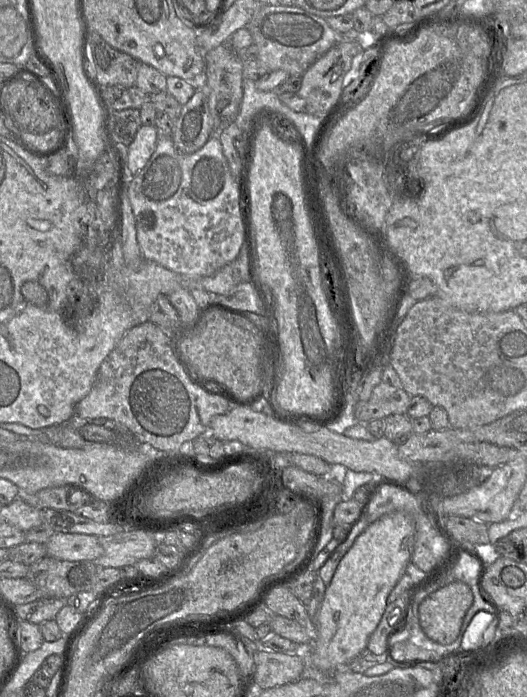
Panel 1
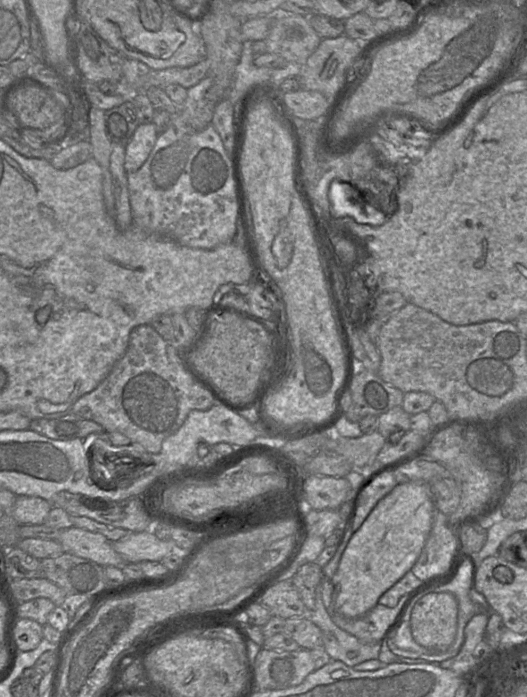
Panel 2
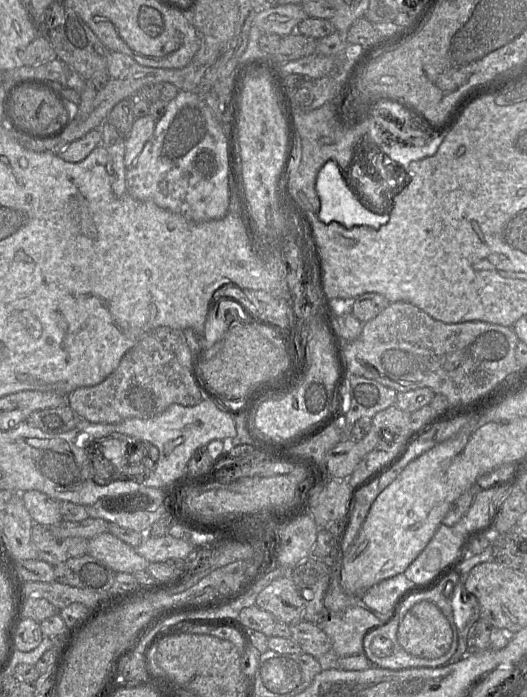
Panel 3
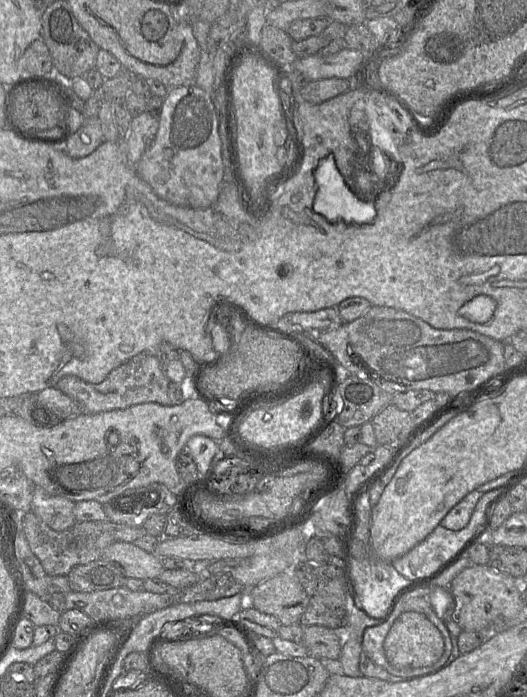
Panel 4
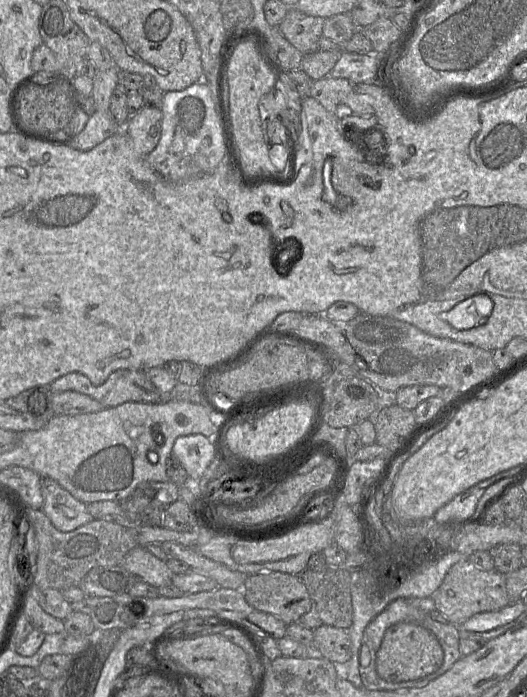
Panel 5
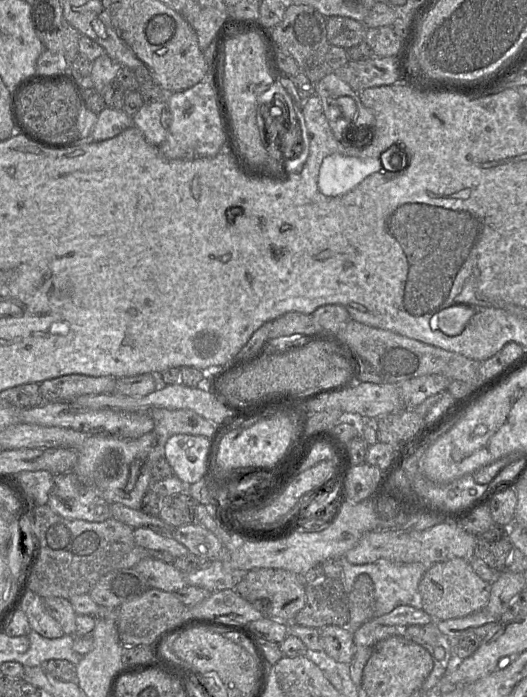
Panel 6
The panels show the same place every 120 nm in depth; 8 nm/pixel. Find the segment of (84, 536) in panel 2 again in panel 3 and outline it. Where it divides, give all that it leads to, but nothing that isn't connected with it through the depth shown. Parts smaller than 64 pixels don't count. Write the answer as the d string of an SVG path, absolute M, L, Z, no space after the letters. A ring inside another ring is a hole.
M108 531L89 539L87 554L100 560L116 573L134 574L147 570L150 564L133 547Z

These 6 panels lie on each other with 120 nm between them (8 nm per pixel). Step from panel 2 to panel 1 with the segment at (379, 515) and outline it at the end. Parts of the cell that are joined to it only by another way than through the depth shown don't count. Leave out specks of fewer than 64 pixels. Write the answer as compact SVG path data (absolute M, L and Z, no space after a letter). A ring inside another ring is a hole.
M404 512L388 513L372 524L355 540L340 561L316 615L316 639L313 663L322 671L337 671L346 666L367 647L369 637L377 628L387 606L387 598L411 561L415 542L413 518Z

